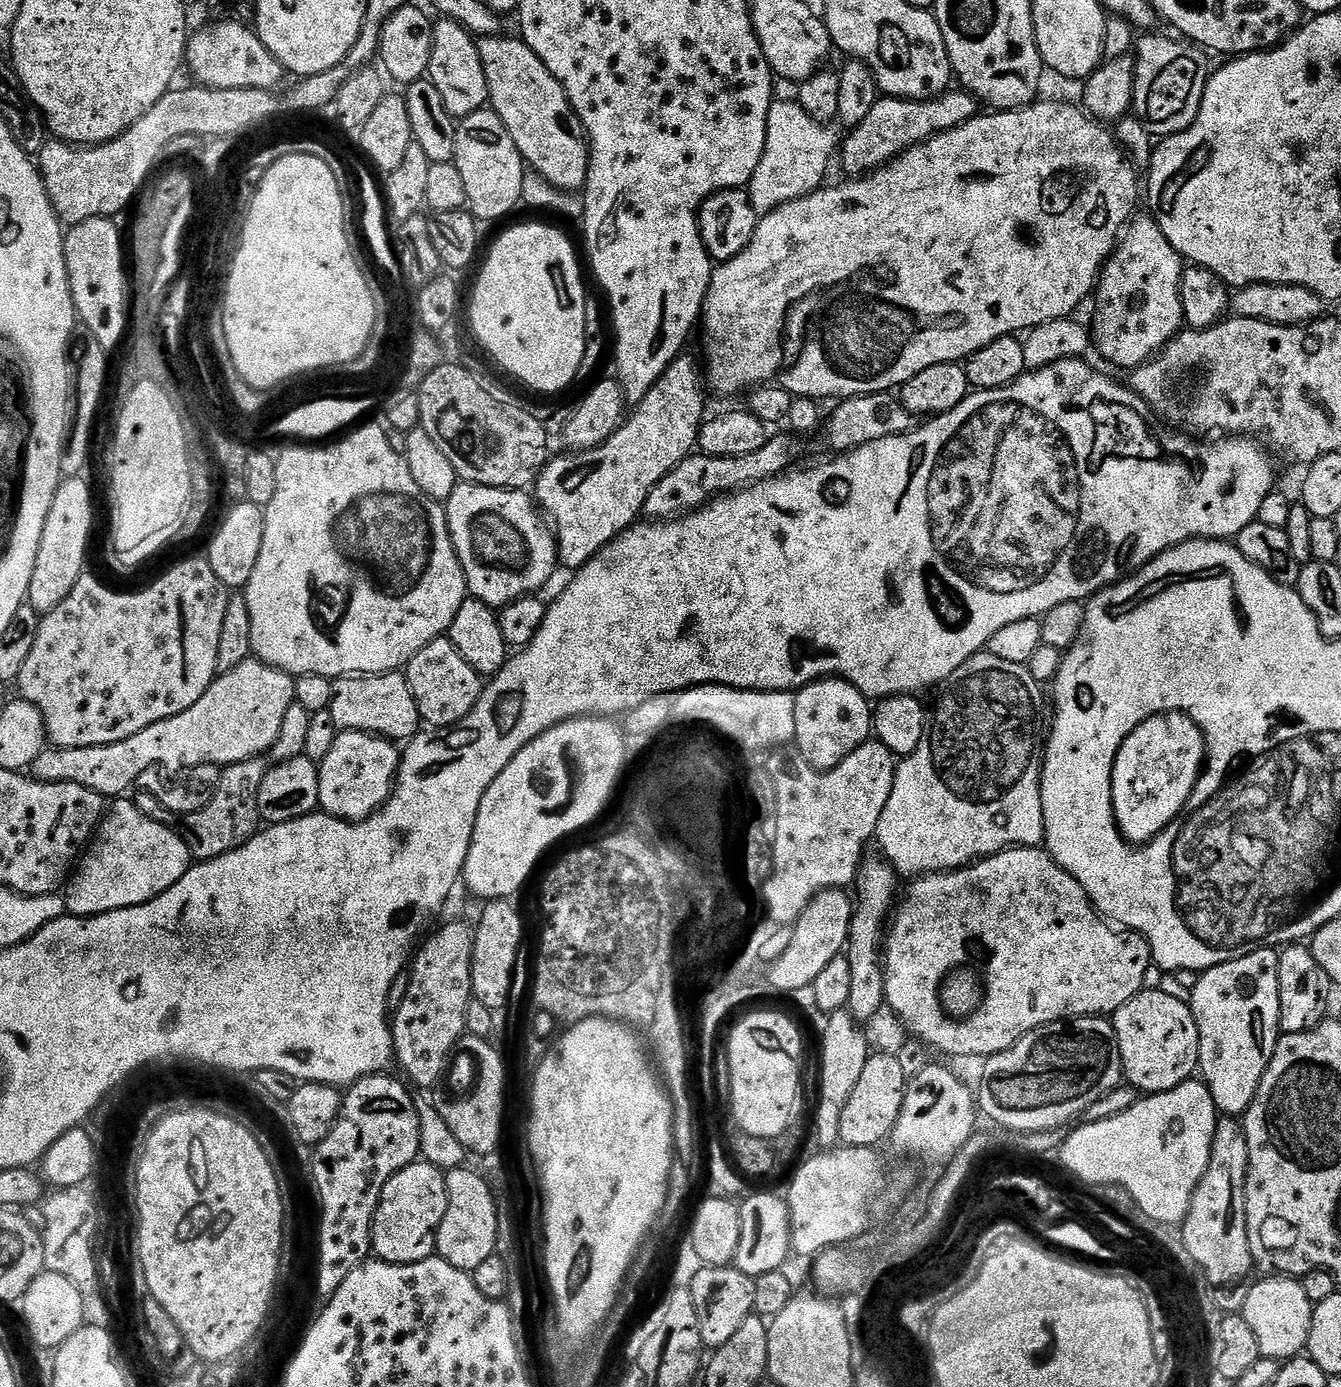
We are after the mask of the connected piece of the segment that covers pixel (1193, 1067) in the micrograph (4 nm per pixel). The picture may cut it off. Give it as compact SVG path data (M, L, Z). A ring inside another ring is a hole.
M1142 990L1125 1002L1111 1017L1110 1023L1116 1032L1116 1049L1120 1052L1122 1076L1137 1093L1151 1094L1174 1090L1178 1085L1193 1079L1200 1067L1200 1039L1198 1026L1191 1007L1178 998L1159 990Z

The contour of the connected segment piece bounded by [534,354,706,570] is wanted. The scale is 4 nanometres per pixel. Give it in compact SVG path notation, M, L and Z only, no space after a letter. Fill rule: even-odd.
M688 354L677 356L676 361L660 375L658 382L650 386L646 398L642 398L627 413L626 419L607 442L596 448L587 448L585 452L568 450L563 453L565 456L553 455L536 477L534 500L554 525L558 560L563 567L565 564L571 570L583 568L589 559L599 555L620 533L635 525L641 519L650 490L654 490L654 486L658 486L658 482L662 482L662 478L666 478L678 462L693 455L700 425L706 419L706 384L702 379L701 365L697 364Z

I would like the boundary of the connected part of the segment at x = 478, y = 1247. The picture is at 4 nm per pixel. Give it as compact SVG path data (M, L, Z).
M468 1166L451 1169L444 1181L448 1201L446 1214L436 1231L435 1255L450 1262L450 1266L471 1274L481 1262L486 1262L486 1258L497 1255L502 1216L496 1211L491 1183L471 1172Z

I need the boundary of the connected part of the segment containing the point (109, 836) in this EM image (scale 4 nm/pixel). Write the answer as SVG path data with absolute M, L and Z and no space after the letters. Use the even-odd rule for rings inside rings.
M116 798L111 801L110 807L105 811L104 817L100 819L100 825L90 841L90 847L79 857L78 863L75 865L74 871L71 873L70 879L67 881L66 887L63 889L64 907L71 915L74 916L97 916L103 912L113 912L114 910L122 910L130 906L138 906L150 902L158 894L162 894L166 890L170 890L170 886L174 886L188 872L194 863L194 857L190 849L186 846L184 837L180 835L175 827L167 828L163 819L155 820L146 814L142 814L142 810L138 810L138 806L128 798Z

